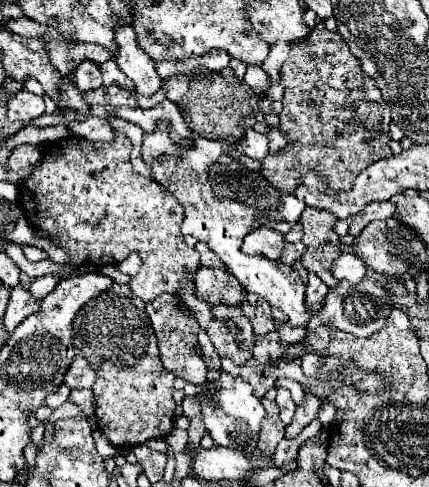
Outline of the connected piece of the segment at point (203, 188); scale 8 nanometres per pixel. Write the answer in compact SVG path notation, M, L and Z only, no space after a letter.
M166 121L156 123L152 133L144 133L144 143L142 143L144 163L152 171L154 181L160 183L166 191L170 191L178 199L178 203L184 207L184 221L182 221L182 227L180 227L182 233L192 235L198 241L206 241L208 247L230 269L230 273L240 281L240 285L244 285L246 291L252 291L258 297L266 299L272 307L282 309L292 327L306 325L310 315L314 311L320 311L322 305L312 307L312 311L304 305L304 289L306 287L304 287L300 275L292 267L288 267L280 261L270 261L266 257L250 257L250 255L244 255L240 251L244 235L248 235L254 229L256 221L258 221L256 215L262 215L268 221L296 223L300 219L304 203L298 201L292 195L280 195L282 197L282 209L258 211L258 209L250 207L248 203L244 203L240 199L216 197L214 187L208 179L208 171L214 163L218 163L220 155L228 155L232 161L244 165L248 171L254 171L262 177L262 163L246 157L244 153L238 153L234 149L234 145L230 145L228 141L222 141L222 139L212 141L212 139L204 139L204 137L194 133L192 139L190 139L190 145L178 145L176 141L170 141L170 125L166 125Z

